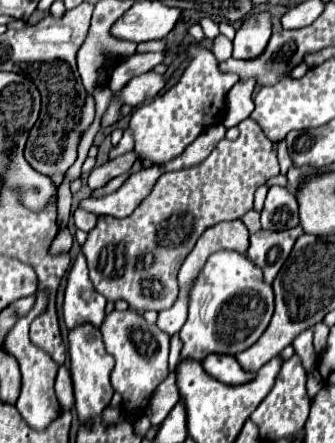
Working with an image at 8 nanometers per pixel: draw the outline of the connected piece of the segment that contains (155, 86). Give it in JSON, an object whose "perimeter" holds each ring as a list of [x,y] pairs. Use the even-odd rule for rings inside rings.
{"perimeter":[[[145,73],[145,75],[139,75],[135,79],[129,81],[129,85],[123,87],[123,91],[119,93],[119,97],[123,99],[123,103],[135,107],[135,105],[141,105],[147,101],[157,97],[159,91],[165,87],[165,79],[163,75],[157,75],[157,73]]]}

